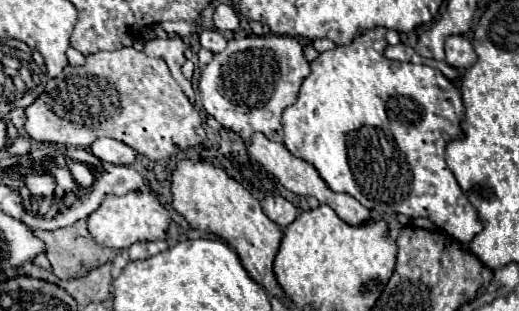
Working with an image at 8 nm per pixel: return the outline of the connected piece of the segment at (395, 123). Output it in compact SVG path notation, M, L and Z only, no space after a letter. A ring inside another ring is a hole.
M374 27L354 37L350 45L338 45L320 53L310 63L310 75L302 81L296 103L282 113L284 145L294 157L314 165L332 191L352 195L366 209L378 215L402 213L410 219L424 217L454 239L472 243L482 231L482 223L444 161L448 141L462 137L464 109L460 91L438 69L412 63L396 65L386 59L384 49L396 43L400 43L396 31Z

